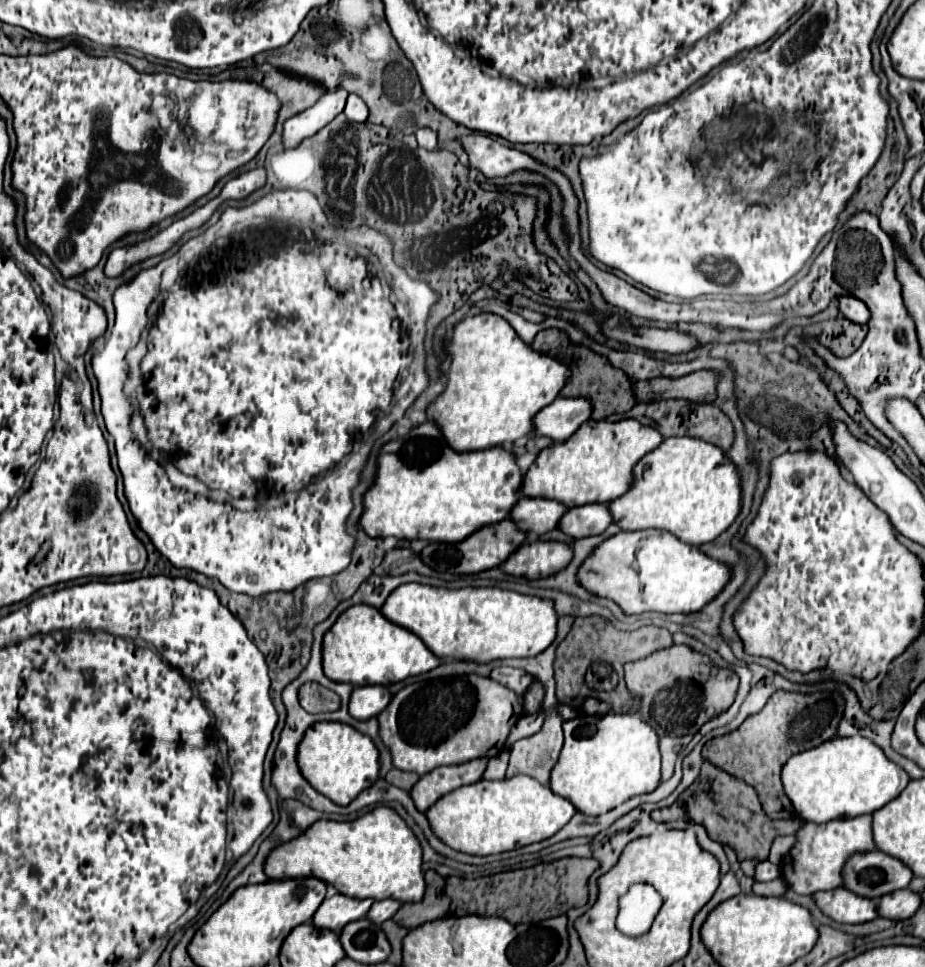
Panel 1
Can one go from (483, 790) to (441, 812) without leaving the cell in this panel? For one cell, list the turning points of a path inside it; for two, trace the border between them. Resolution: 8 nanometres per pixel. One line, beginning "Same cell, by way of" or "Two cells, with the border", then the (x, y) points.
Same cell, by way of (465, 805)

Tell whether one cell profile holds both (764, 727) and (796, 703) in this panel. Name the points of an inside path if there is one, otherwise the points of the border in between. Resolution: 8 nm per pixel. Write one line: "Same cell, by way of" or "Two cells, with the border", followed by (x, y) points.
Same cell, by way of (778, 713)

